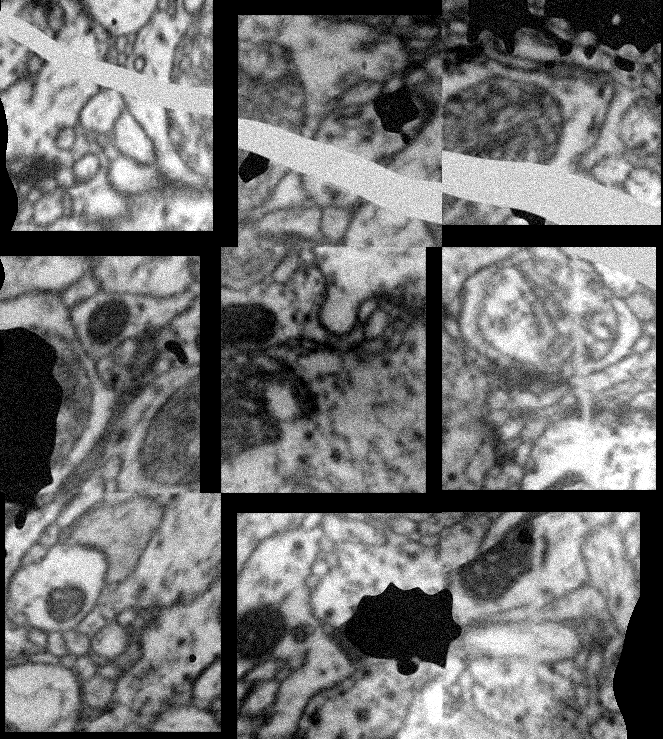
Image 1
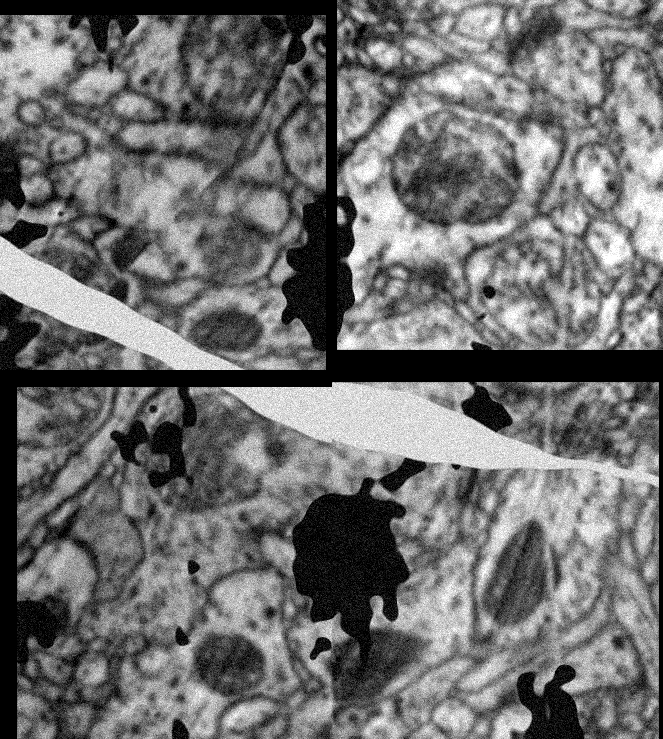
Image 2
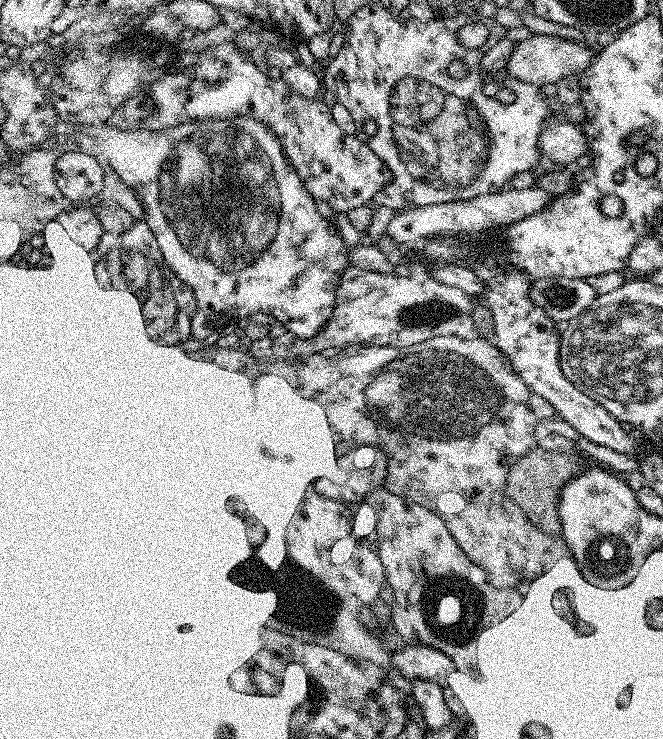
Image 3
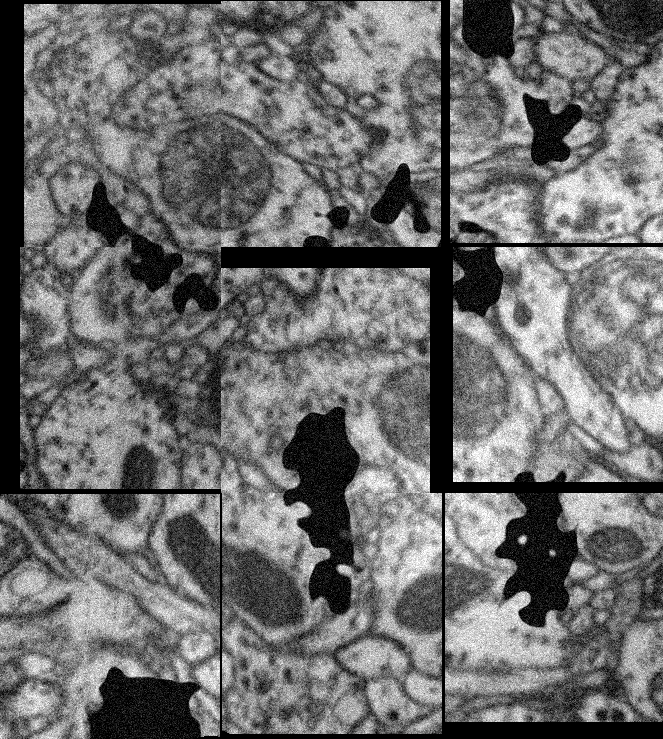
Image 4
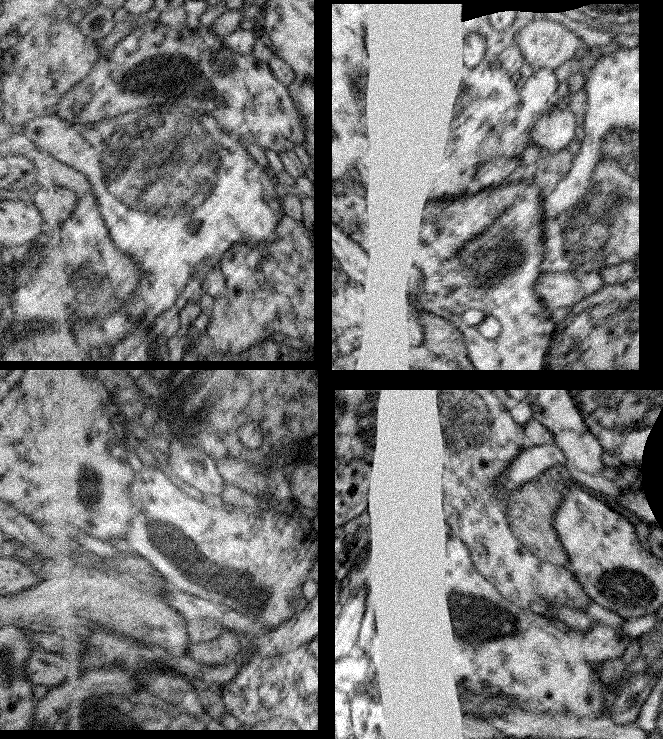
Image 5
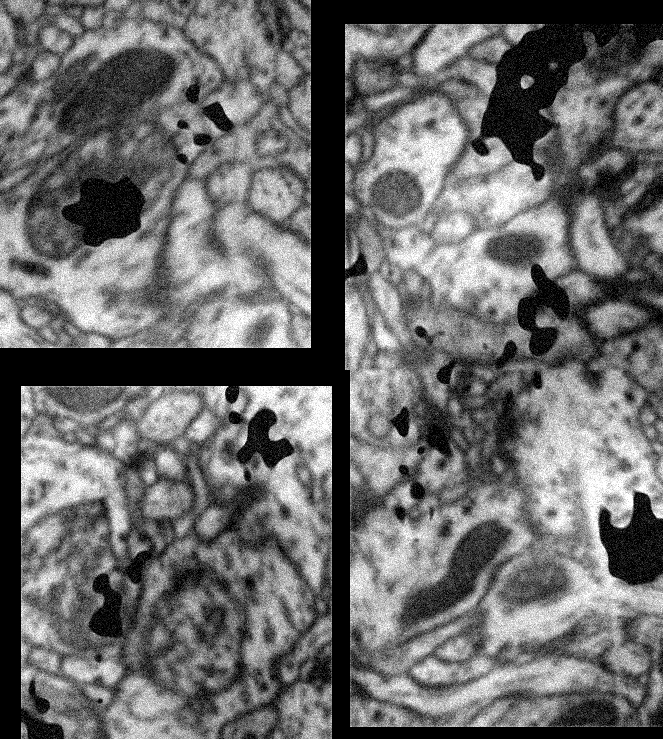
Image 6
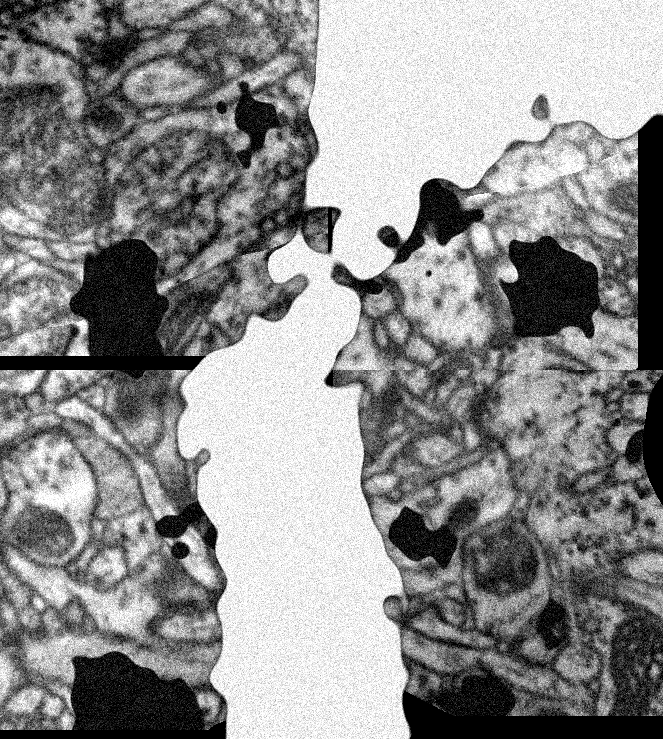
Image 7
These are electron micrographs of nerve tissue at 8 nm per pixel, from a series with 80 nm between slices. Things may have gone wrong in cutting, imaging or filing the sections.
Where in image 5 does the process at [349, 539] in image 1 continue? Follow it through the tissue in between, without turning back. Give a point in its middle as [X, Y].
[346, 491]

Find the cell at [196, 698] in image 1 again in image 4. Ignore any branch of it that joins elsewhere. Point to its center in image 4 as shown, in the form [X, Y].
[370, 657]

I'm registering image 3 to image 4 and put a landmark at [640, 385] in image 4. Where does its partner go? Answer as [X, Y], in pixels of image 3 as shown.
[637, 399]

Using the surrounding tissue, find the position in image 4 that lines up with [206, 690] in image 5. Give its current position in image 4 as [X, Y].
[203, 711]

